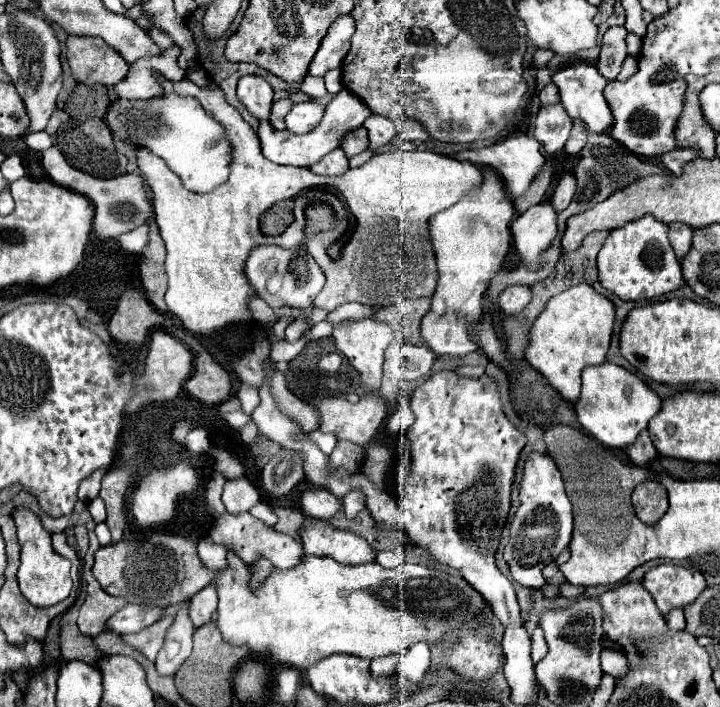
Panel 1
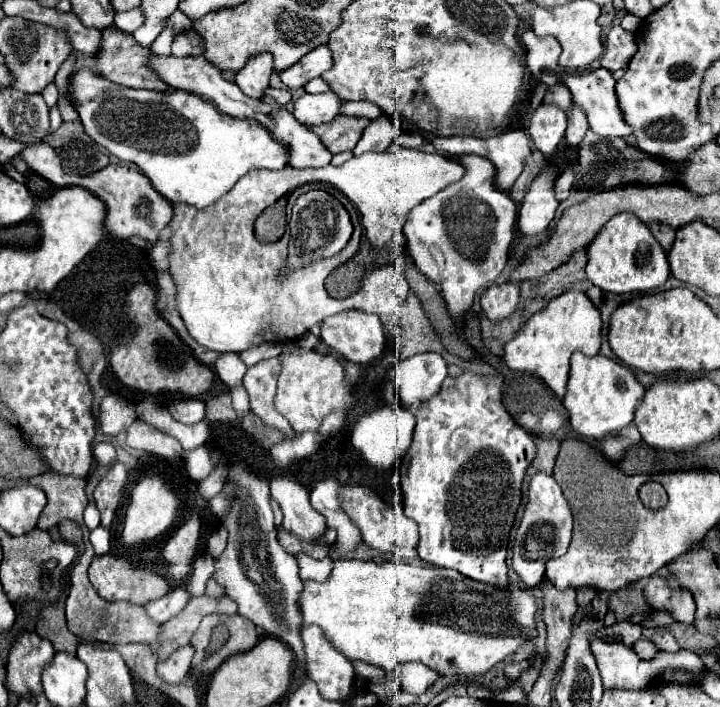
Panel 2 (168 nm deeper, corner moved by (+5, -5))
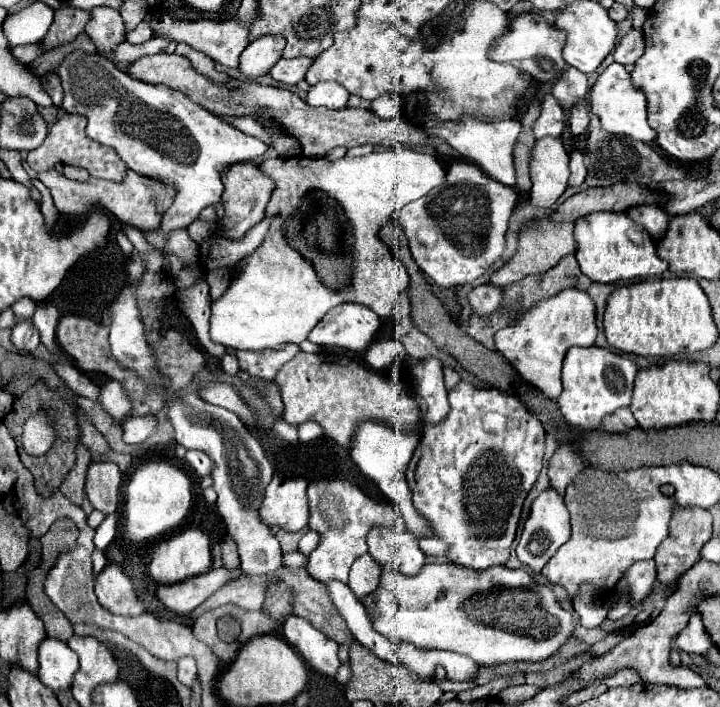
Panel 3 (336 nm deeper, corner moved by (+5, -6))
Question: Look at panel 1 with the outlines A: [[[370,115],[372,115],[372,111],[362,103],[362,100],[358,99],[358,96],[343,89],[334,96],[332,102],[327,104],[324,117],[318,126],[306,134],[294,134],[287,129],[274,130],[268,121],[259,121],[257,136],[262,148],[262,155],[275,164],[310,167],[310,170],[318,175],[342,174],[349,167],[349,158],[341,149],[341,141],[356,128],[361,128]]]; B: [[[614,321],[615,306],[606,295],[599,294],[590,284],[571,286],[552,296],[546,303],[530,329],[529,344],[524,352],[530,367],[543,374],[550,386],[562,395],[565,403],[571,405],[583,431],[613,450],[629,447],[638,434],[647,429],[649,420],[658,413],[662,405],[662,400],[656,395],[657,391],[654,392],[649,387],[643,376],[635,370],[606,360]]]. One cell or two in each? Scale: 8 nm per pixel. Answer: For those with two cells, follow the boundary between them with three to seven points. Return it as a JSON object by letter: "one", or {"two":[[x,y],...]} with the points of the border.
{"A":{"two":[[340,147],[338,146],[328,151],[310,166]]},"B":{"two":[[606,360],[602,363],[589,364],[580,372],[580,391],[577,398],[570,404]]}}

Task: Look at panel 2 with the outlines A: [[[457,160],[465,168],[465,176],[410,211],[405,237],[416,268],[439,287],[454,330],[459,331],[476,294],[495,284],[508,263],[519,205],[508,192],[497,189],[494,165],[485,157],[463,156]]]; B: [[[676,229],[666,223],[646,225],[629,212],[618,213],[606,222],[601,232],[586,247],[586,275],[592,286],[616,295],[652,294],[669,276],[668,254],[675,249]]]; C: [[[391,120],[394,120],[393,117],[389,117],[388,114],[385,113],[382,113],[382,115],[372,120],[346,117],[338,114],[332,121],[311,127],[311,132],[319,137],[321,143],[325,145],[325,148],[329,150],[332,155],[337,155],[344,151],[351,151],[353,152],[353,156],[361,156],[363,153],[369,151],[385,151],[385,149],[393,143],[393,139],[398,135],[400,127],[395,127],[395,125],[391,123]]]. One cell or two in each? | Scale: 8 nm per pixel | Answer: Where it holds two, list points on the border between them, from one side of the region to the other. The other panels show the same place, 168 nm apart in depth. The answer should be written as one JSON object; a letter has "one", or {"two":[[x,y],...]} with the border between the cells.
{"A":"one","B":{"two":[[648,225],[650,232],[667,254]]},"C":{"two":[[370,120],[361,136],[352,151]]}}

